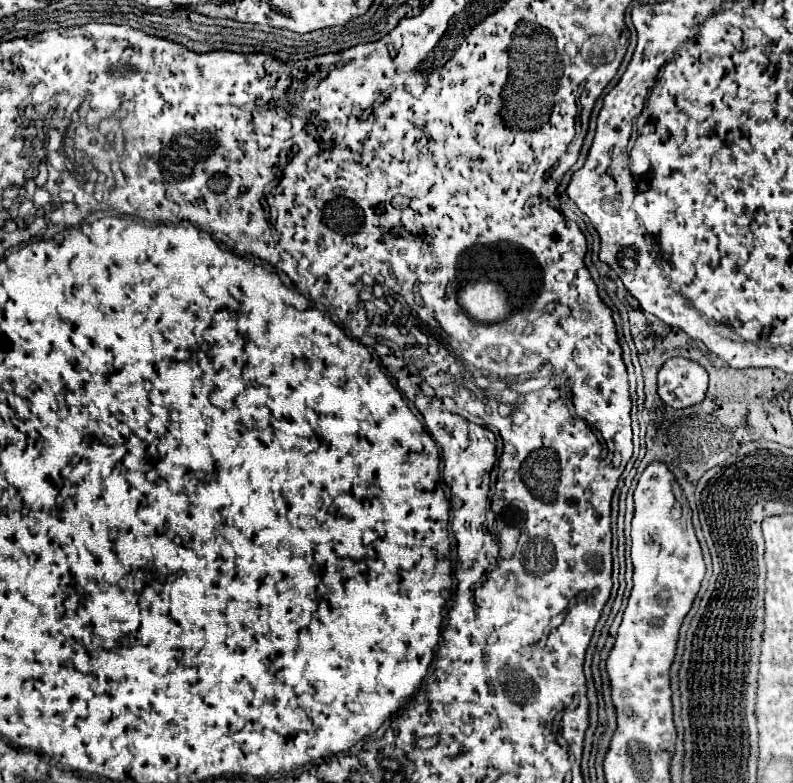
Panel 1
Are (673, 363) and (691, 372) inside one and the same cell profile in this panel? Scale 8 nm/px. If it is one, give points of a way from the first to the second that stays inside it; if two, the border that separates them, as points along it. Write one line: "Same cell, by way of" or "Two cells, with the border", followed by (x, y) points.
Same cell, by way of (692, 370)

